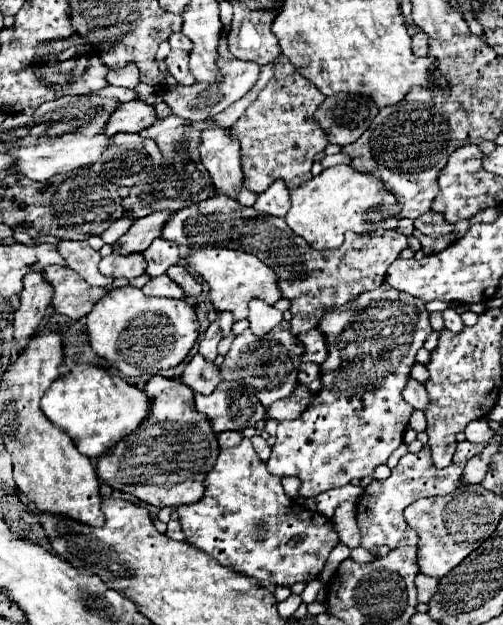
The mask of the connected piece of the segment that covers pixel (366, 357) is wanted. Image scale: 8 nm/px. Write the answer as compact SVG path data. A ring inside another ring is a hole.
M397 290L387 296L371 296L369 306L371 308L367 308L367 294L359 294L345 306L331 310L325 314L325 318L321 318L319 330L327 336L329 348L329 358L321 364L323 388L311 402L309 410L301 414L301 418L281 422L277 428L277 442L273 446L271 458L267 460L267 470L281 478L297 476L301 480L299 494L305 498L345 486L353 478L361 480L371 476L379 464L387 464L387 458L403 442L403 432L409 424L413 406L401 398L401 390L409 378L417 350L431 332L429 312L425 310L425 302Z

